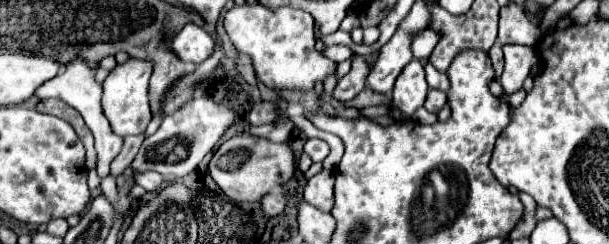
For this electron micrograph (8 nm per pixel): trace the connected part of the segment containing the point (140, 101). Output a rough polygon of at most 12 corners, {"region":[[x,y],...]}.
{"region":[[130,58],[104,80],[114,134],[142,134],[152,118],[152,62]]}

